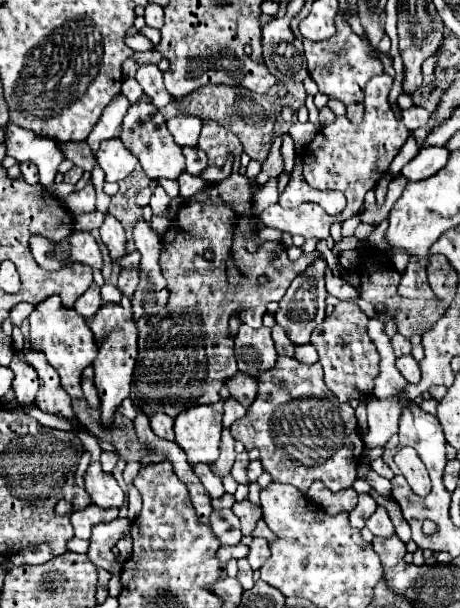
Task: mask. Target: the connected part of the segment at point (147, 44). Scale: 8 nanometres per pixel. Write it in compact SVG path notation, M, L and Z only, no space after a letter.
M139 32L135 36L126 37L125 43L128 47L137 52L141 52L141 50L151 50L154 48L152 42Z

